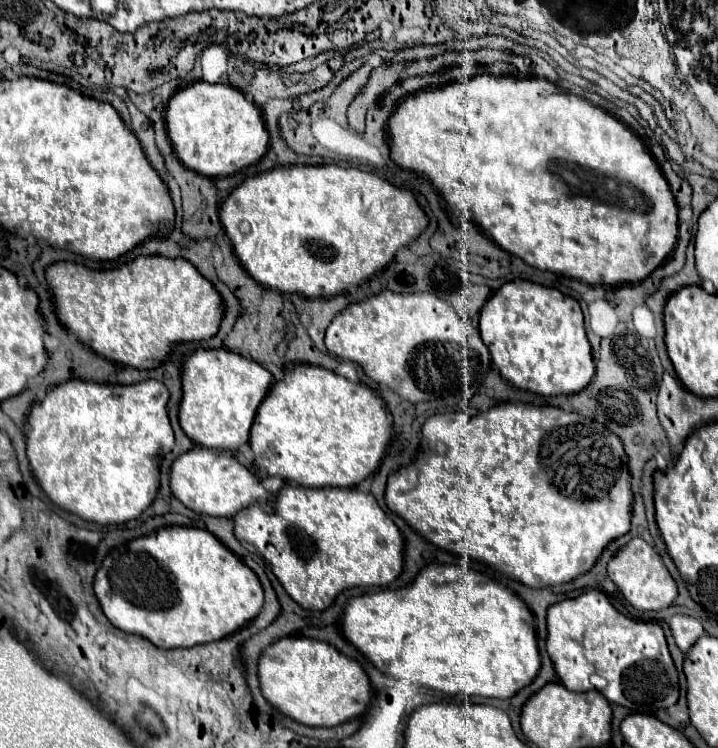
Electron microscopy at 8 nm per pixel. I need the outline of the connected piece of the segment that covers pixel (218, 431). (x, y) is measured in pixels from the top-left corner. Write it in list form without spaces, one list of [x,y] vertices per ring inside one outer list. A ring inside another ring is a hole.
[[[197,349],[183,361],[183,397],[179,403],[181,429],[197,445],[235,451],[249,441],[255,413],[271,383],[273,375],[265,367],[239,353],[227,349]]]

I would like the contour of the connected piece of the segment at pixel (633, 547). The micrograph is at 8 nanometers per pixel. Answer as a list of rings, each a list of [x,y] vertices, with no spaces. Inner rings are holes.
[[[641,537],[631,539],[621,551],[617,551],[607,563],[607,575],[623,593],[623,597],[639,611],[659,611],[669,607],[677,597],[677,585],[663,565],[657,551]]]

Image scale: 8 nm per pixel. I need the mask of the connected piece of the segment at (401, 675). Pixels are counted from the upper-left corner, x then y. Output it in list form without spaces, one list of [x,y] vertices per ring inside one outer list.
[[[427,565],[405,587],[351,597],[343,607],[341,631],[381,673],[447,695],[509,699],[531,683],[541,667],[531,609],[507,587],[466,566]]]

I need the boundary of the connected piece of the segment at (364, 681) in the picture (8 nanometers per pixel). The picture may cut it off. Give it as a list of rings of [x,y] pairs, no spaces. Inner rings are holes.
[[[279,639],[261,653],[257,675],[263,697],[283,715],[309,727],[335,727],[359,717],[371,699],[371,685],[361,665],[317,639]]]

